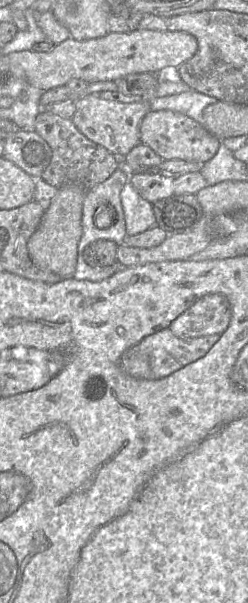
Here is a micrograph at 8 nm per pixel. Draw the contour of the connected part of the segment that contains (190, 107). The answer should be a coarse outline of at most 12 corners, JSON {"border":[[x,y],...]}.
{"border":[[196,91],[148,99],[151,110],[183,113],[202,124],[218,100]]}

